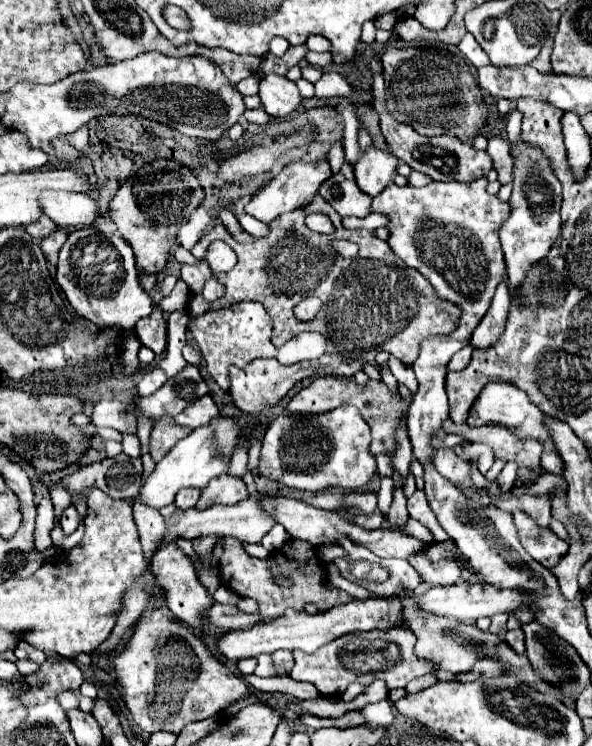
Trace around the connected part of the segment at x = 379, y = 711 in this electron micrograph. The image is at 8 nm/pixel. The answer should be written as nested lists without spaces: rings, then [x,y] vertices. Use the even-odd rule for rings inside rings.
[[[382,699],[378,703],[370,703],[362,709],[362,715],[366,719],[366,725],[368,727],[388,727],[394,719],[394,713],[392,713],[392,705],[388,699]]]

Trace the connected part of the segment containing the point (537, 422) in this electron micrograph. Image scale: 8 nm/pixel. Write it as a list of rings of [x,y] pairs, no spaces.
[[[492,381],[488,383],[480,395],[476,397],[474,405],[470,407],[470,413],[468,413],[468,419],[466,423],[470,427],[484,427],[484,425],[504,425],[508,429],[512,429],[516,435],[520,437],[536,437],[540,439],[540,443],[546,443],[548,441],[548,431],[544,429],[544,423],[542,423],[542,417],[544,413],[528,399],[528,395],[518,389],[516,385],[512,383],[502,383],[502,381]]]

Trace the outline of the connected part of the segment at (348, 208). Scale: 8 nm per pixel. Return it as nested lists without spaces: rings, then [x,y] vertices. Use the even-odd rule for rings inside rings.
[[[348,163],[342,165],[340,173],[324,181],[324,185],[320,187],[320,195],[338,211],[340,217],[366,217],[368,205],[372,203],[372,197],[360,193],[354,179],[354,169]]]

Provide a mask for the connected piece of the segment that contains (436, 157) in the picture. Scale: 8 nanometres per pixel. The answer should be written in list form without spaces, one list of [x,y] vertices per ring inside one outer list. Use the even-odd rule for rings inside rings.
[[[374,75],[374,109],[380,117],[380,131],[392,149],[390,153],[396,155],[400,161],[410,165],[414,171],[424,173],[432,181],[476,181],[484,177],[492,169],[492,159],[486,151],[478,151],[472,145],[464,145],[462,141],[456,141],[456,137],[422,137],[412,127],[398,123],[394,117],[390,117],[386,105],[384,105],[384,79],[382,75]]]

